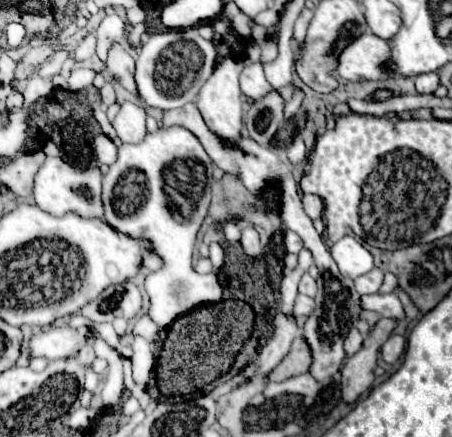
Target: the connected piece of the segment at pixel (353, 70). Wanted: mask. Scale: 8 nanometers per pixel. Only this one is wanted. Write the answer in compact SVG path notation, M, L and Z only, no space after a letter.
M366 31L338 55L336 75L350 81L382 79L384 73L380 71L380 65L388 57L390 57L388 41Z

